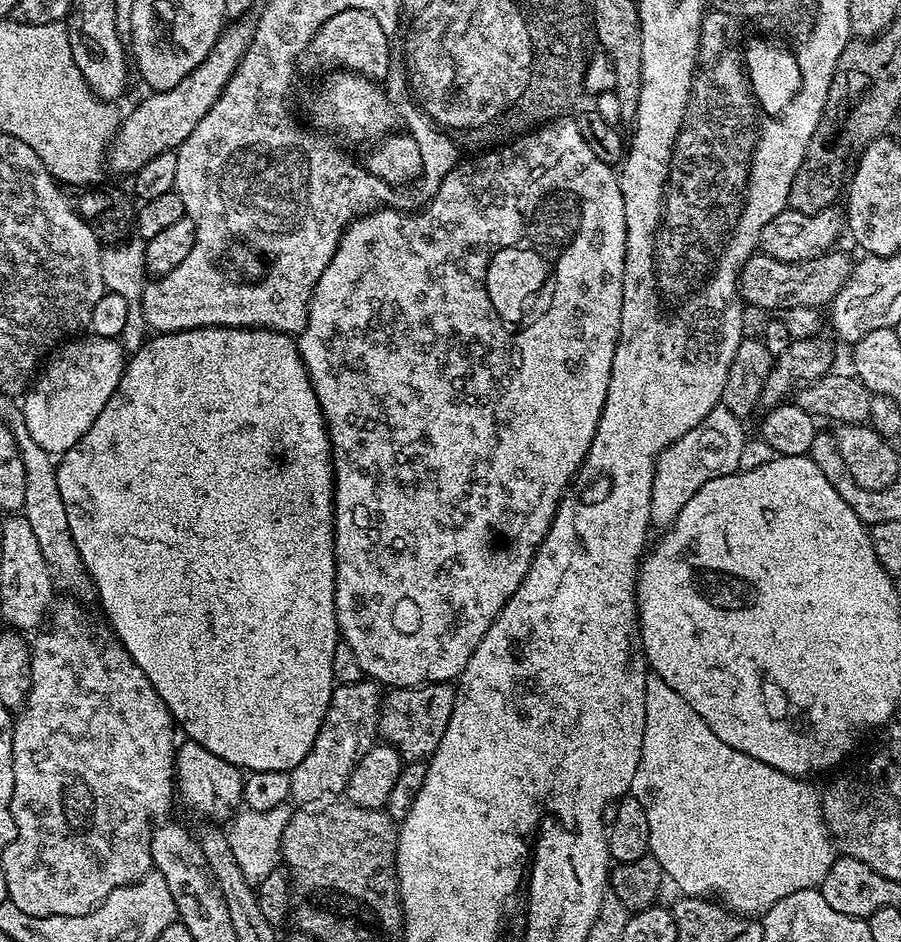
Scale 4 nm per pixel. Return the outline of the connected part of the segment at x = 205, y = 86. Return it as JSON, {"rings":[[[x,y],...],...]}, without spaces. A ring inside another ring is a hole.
{"rings":[[[251,19],[231,21],[214,42],[210,54],[206,54],[206,58],[202,58],[202,62],[198,62],[198,66],[194,66],[194,70],[190,70],[190,74],[186,74],[186,78],[182,78],[178,86],[165,92],[148,94],[129,116],[127,113],[121,119],[120,129],[116,131],[116,136],[108,146],[107,167],[128,178],[142,170],[142,166],[146,166],[146,162],[150,162],[150,158],[155,155],[176,152],[180,144],[197,129],[198,122],[206,117],[225,90],[226,84],[242,62],[254,32],[255,23]]]}

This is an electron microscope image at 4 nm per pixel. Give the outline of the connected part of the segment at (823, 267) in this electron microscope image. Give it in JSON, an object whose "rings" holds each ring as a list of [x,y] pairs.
{"rings":[[[829,250],[822,256],[815,256],[802,262],[778,262],[778,258],[770,258],[763,254],[753,254],[745,262],[744,270],[740,273],[740,299],[745,304],[762,306],[769,314],[780,314],[785,309],[792,307],[823,309],[825,306],[831,305],[832,299],[840,293],[842,286],[846,286],[846,282],[852,273],[853,257],[850,258],[846,253],[836,251]]]}

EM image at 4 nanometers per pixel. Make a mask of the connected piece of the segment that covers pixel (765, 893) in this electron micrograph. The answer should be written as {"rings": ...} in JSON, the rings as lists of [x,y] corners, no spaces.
{"rings":[[[649,671],[646,678],[646,730],[642,734],[642,758],[638,758],[638,770],[634,770],[634,782],[630,792],[642,802],[642,810],[646,810],[646,822],[650,822],[650,855],[656,859],[658,866],[662,866],[665,877],[676,883],[677,893],[685,896],[703,896],[715,898],[719,903],[727,906],[731,911],[749,918],[767,912],[778,898],[786,898],[798,890],[819,888],[820,883],[826,878],[830,866],[836,860],[838,849],[832,843],[828,834],[828,827],[824,821],[824,811],[820,809],[821,793],[816,792],[808,785],[807,779],[782,774],[782,770],[774,770],[774,766],[766,766],[766,762],[758,762],[758,758],[750,758],[750,754],[742,754],[742,750],[734,750],[734,746],[726,746],[710,726],[697,714],[662,678],[657,672]]]}

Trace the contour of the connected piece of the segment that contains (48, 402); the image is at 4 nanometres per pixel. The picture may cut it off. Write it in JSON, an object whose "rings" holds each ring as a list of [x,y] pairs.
{"rings":[[[84,334],[79,338],[65,339],[47,357],[48,369],[44,373],[41,371],[35,377],[34,383],[22,396],[26,430],[30,430],[30,438],[34,438],[34,442],[38,442],[38,446],[42,446],[42,450],[62,454],[66,450],[70,450],[70,446],[74,446],[74,442],[78,442],[78,438],[82,438],[82,434],[86,434],[86,430],[90,430],[90,426],[94,426],[94,418],[98,418],[98,414],[102,414],[102,406],[106,406],[106,402],[110,402],[110,394],[114,394],[114,390],[118,390],[118,382],[124,373],[126,351],[124,352],[120,343],[119,339],[110,336]]]}

